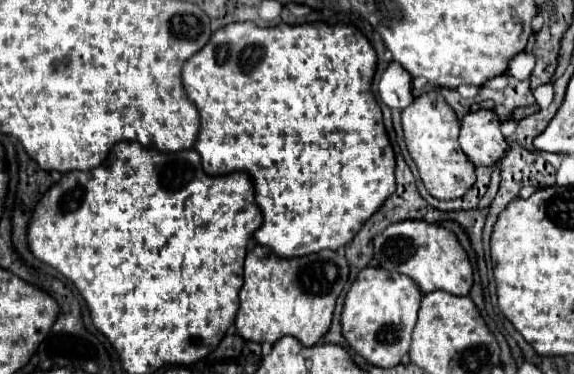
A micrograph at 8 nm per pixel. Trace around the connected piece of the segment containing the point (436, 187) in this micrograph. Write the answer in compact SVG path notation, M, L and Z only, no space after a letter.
M427 92L427 94L421 94L419 98L415 98L413 104L403 110L401 122L403 122L407 148L419 168L419 176L425 182L425 188L437 200L455 200L473 188L473 184L477 180L475 166L469 164L467 156L463 154L461 146L459 146L459 140L457 140L461 122L441 94Z

